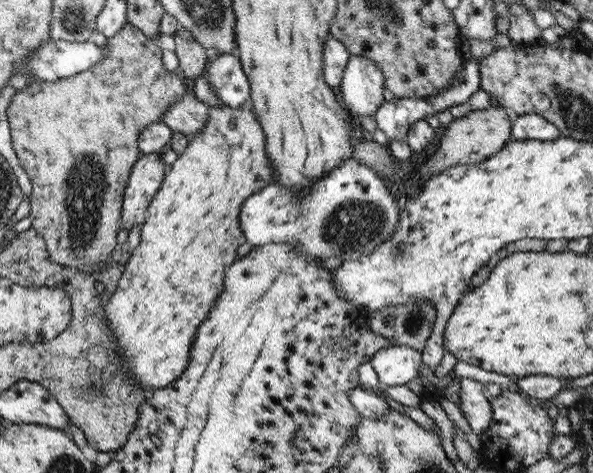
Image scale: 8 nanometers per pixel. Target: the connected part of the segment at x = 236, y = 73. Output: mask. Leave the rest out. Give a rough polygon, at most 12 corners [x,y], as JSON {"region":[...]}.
{"region":[[234,54],[213,56],[207,83],[225,106],[244,107],[250,83]]}

